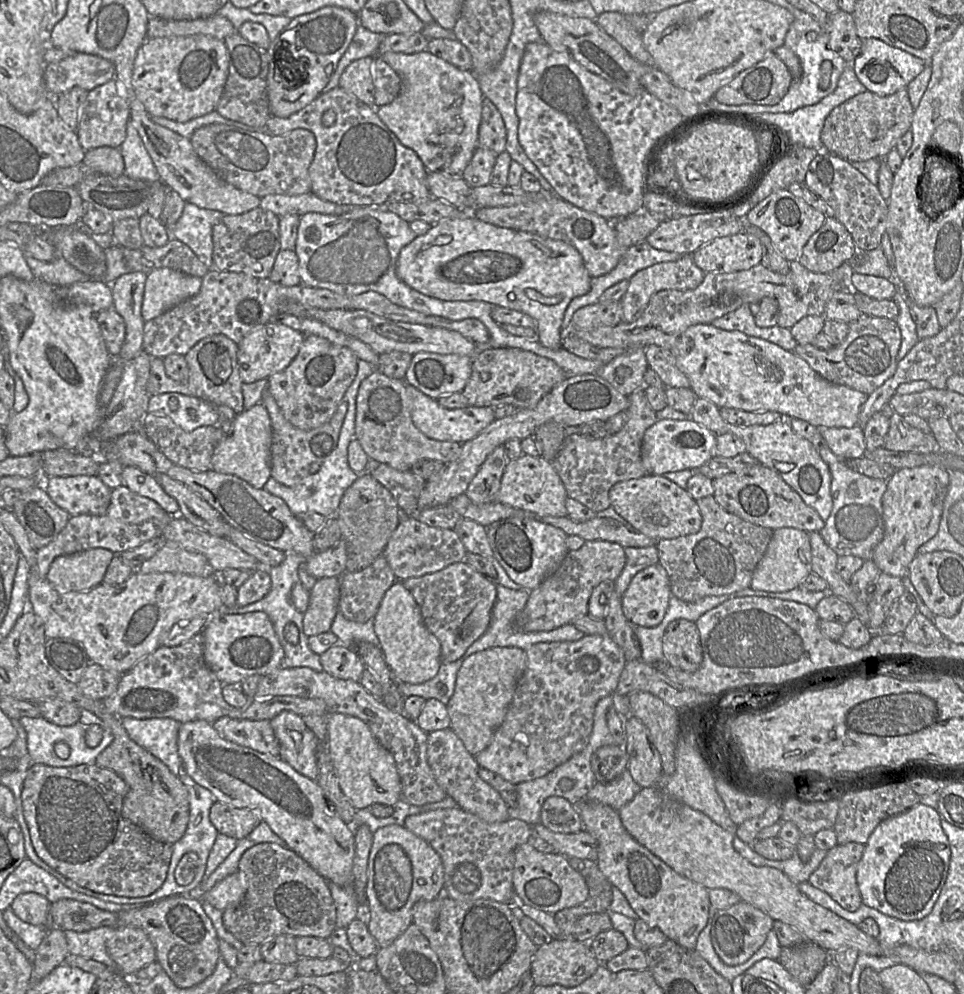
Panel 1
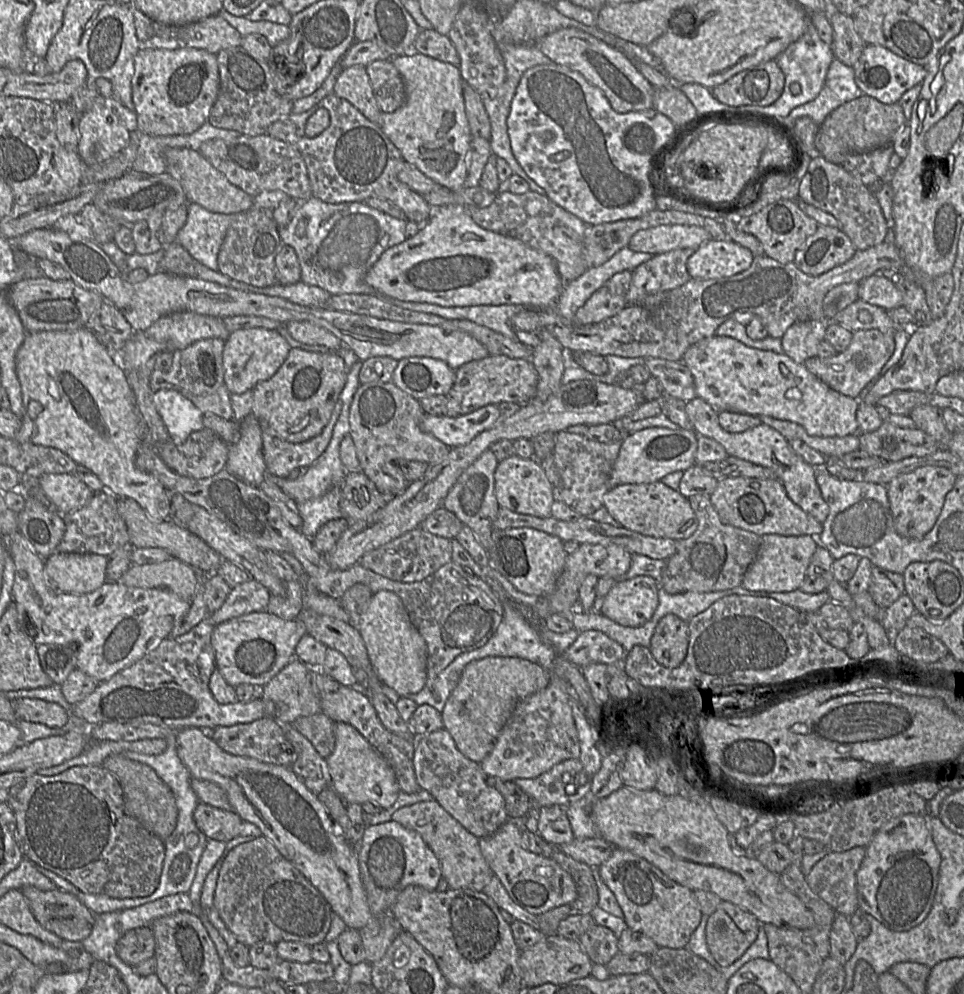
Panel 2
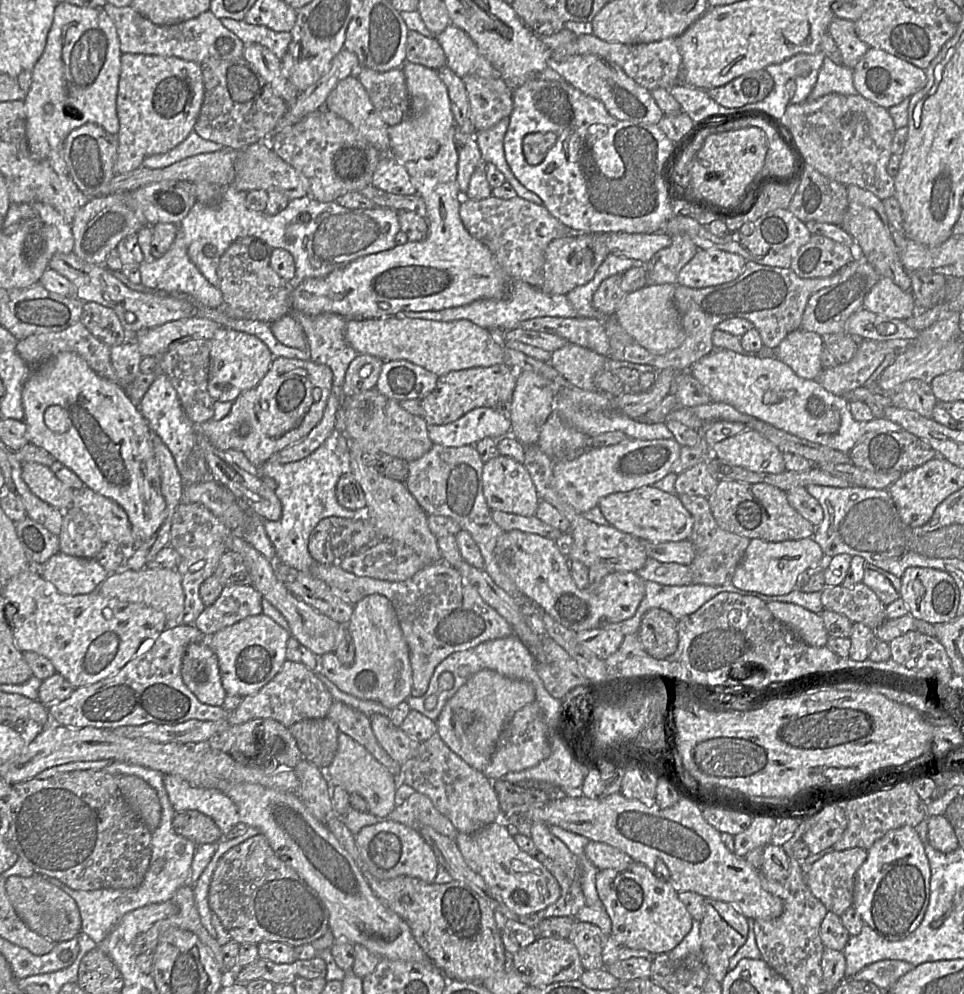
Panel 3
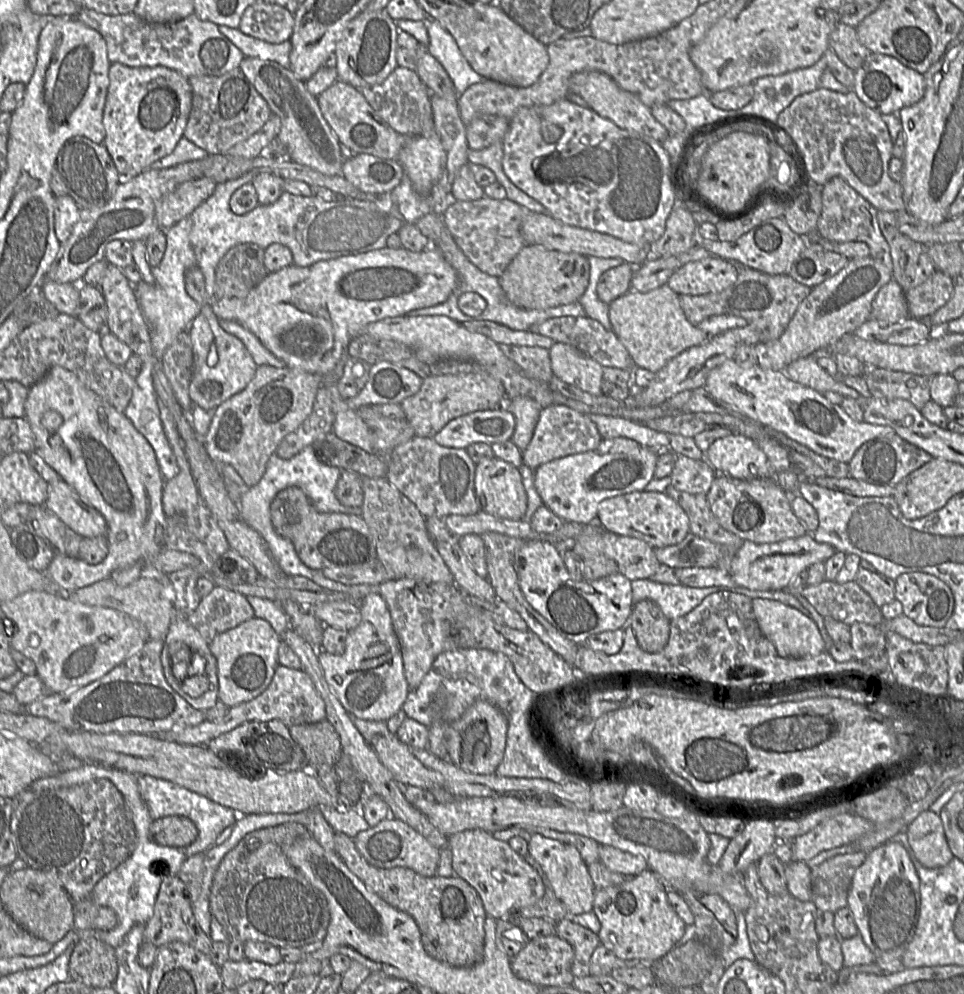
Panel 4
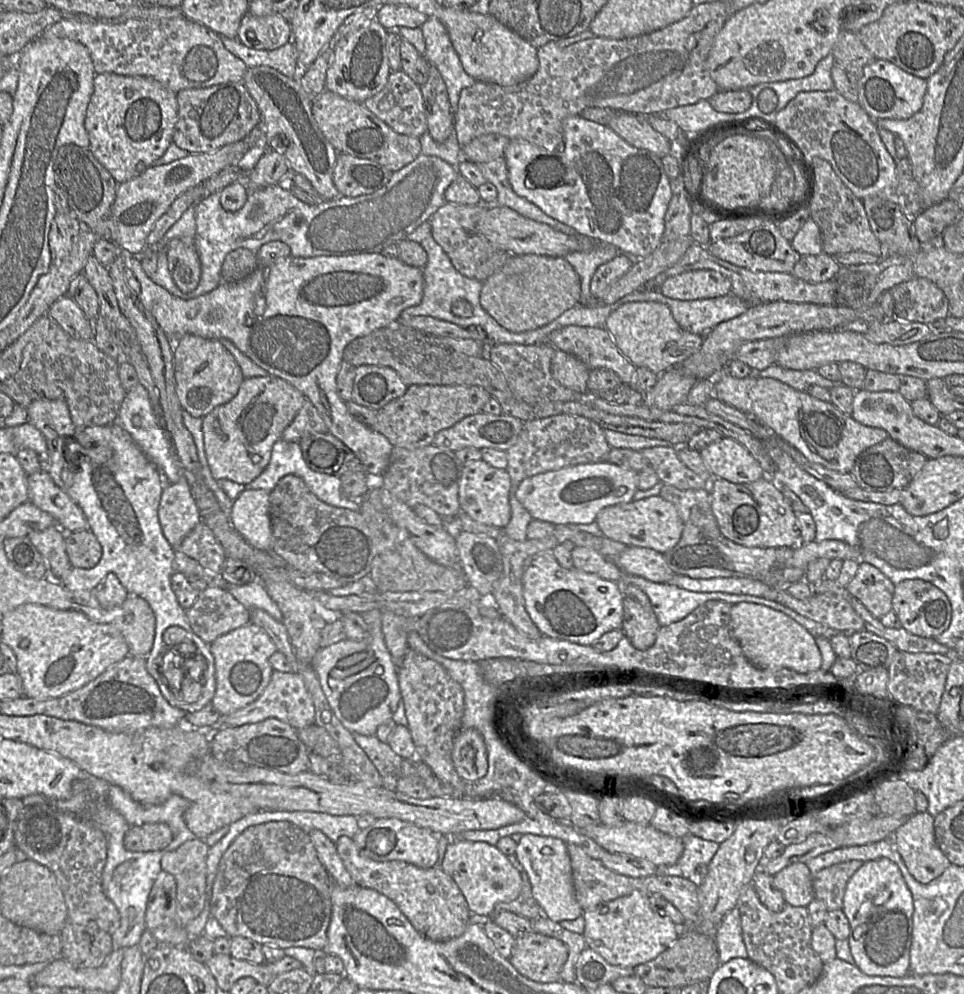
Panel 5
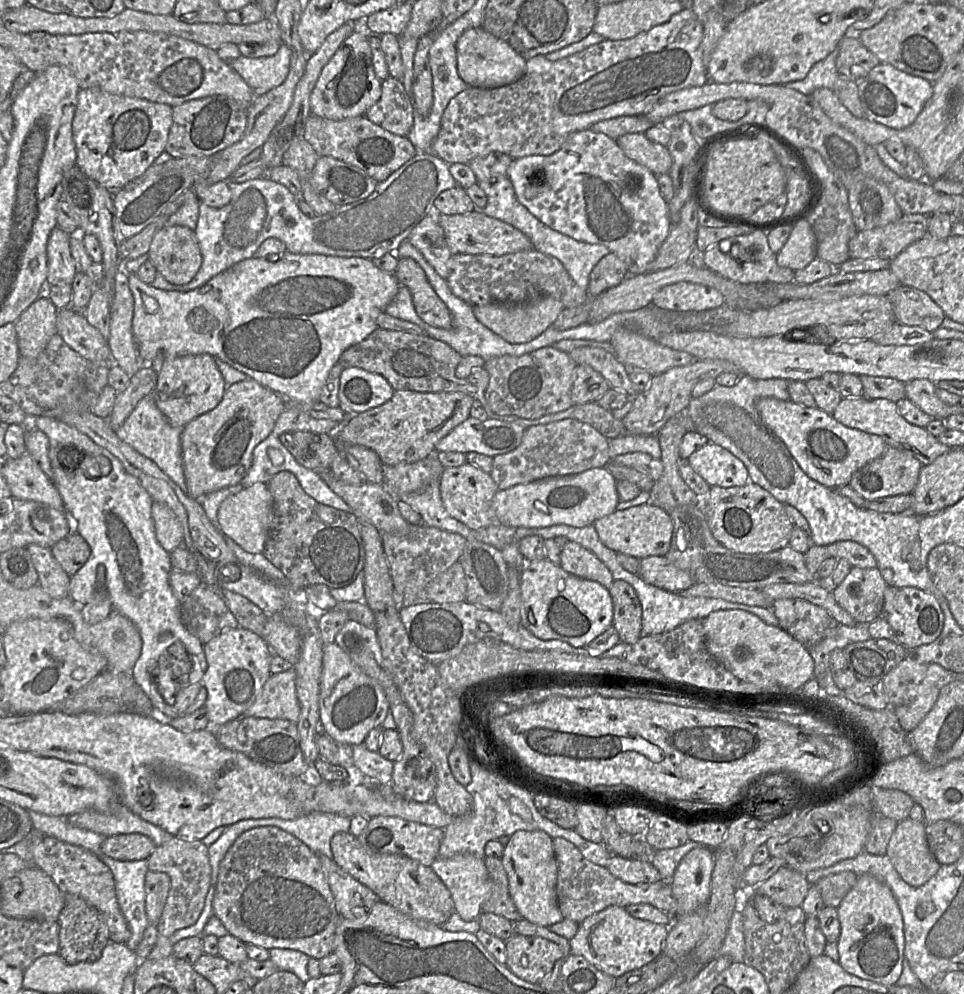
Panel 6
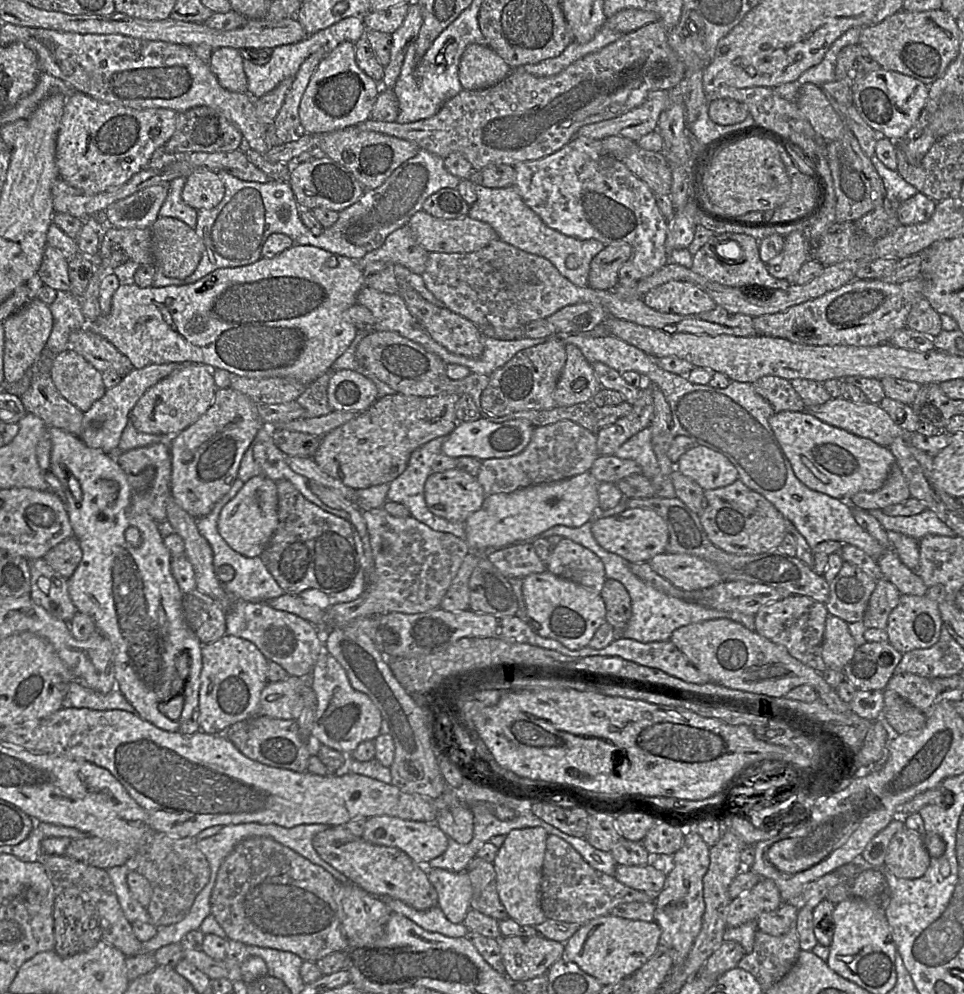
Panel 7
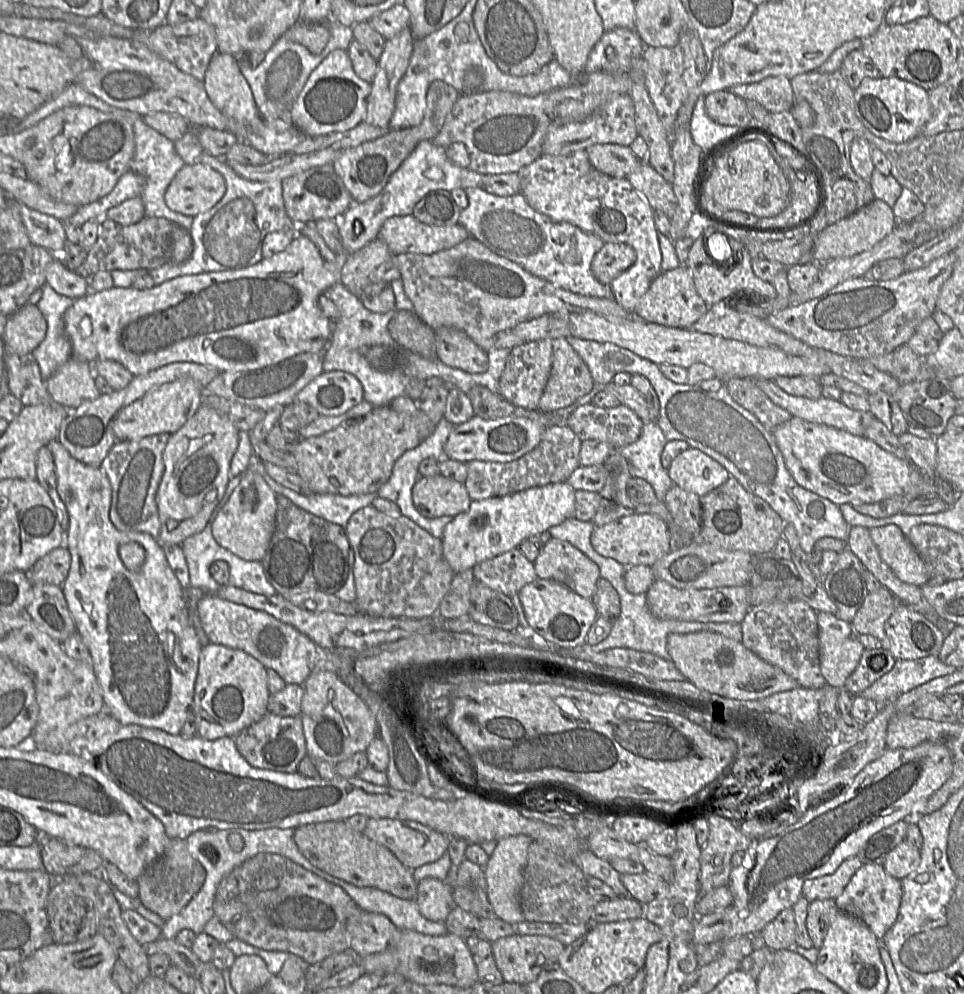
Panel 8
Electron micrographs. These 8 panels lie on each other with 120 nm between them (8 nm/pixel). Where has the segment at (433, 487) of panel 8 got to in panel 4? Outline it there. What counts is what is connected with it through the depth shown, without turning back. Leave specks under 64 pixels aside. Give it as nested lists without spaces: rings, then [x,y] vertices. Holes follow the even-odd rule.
[[[499,458],[480,461],[475,469],[475,494],[480,511],[496,518],[522,520],[527,510],[527,494],[519,468]]]

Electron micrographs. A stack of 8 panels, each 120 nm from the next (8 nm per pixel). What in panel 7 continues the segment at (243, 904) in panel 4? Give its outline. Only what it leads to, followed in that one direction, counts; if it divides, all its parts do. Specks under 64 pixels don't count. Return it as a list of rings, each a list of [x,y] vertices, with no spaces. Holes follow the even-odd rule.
[[[253,836],[239,842],[232,852],[222,862],[215,886],[213,888],[210,905],[211,915],[219,923],[226,933],[228,940],[240,942],[246,946],[270,948],[280,951],[288,951],[299,956],[303,961],[317,962],[327,955],[335,952],[346,952],[348,939],[342,927],[342,911],[340,907],[341,882],[336,880],[329,872],[322,867],[313,864],[292,849],[278,843],[272,838]]]

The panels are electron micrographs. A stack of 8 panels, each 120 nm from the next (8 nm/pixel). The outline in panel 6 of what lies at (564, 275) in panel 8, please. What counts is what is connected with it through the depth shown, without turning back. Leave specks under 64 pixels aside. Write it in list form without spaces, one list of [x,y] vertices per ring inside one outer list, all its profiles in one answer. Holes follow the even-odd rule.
[[[508,176],[499,177],[496,181],[477,181],[485,192],[487,203],[482,209],[486,215],[502,220],[520,230],[531,241],[532,248],[557,258],[568,271],[578,286],[588,289],[590,274],[601,258],[610,253],[602,244],[590,244],[573,239],[542,223],[516,197],[513,185]]]

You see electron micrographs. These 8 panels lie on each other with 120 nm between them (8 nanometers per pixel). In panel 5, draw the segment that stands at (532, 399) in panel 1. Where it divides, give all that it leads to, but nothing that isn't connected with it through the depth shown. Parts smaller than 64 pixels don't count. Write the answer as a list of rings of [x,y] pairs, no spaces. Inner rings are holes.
[[[412,385],[404,395],[378,409],[375,423],[370,427],[384,435],[393,447],[418,449],[432,444],[441,430],[452,427],[467,416],[482,412],[490,399],[490,394],[479,386]]]

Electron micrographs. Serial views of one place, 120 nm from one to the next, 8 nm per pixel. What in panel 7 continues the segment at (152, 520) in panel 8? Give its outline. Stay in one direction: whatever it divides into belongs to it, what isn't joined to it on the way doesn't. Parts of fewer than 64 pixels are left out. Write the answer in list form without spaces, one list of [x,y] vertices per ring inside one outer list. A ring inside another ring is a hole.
[[[167,443],[134,448],[119,452],[114,456],[126,475],[131,492],[131,505],[135,512],[150,515],[157,523],[167,519],[166,502],[171,495],[171,455]]]

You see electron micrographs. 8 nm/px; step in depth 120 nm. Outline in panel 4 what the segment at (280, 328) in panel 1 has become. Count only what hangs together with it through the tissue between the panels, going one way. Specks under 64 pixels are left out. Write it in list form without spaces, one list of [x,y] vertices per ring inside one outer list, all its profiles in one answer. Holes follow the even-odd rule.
[[[198,266],[188,269],[184,280],[188,295],[202,306],[200,314],[193,320],[187,331],[191,338],[194,357],[189,396],[194,406],[205,410],[217,409],[248,386],[258,366],[243,342],[221,327],[212,309],[212,299],[207,299],[201,269]]]

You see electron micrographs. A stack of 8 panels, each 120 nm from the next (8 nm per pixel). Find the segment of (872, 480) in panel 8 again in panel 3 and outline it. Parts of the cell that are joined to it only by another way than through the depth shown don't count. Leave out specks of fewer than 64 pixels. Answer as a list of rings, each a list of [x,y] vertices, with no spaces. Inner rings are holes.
[[[713,349],[689,369],[693,377],[709,395],[711,402],[723,402],[739,412],[771,424],[802,439],[849,453],[862,436],[869,432],[899,432],[902,427],[885,418],[868,422],[856,421],[849,410],[849,402],[827,391],[818,381],[798,377],[793,370],[772,354],[743,355],[726,349]]]

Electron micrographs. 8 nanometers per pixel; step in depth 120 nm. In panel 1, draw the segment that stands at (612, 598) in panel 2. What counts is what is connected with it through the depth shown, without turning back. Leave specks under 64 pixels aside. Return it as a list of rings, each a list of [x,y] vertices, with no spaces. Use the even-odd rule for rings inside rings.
[[[657,563],[633,577],[621,597],[622,610],[632,625],[655,627],[662,622],[671,596],[667,572]]]

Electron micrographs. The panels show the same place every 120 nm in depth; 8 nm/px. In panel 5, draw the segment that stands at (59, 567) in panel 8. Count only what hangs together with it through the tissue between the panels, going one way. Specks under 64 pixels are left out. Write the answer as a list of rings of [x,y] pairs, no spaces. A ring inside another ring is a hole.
[[[89,529],[66,532],[65,549],[70,565],[77,568],[92,568],[102,556],[102,546]]]

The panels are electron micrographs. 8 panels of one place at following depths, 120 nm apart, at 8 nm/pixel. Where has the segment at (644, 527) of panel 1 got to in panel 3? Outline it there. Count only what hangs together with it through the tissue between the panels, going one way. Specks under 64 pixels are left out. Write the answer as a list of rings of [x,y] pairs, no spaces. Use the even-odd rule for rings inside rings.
[[[654,486],[610,494],[599,501],[598,507],[609,526],[639,540],[653,543],[688,540],[693,528],[693,518],[678,495],[661,491]]]

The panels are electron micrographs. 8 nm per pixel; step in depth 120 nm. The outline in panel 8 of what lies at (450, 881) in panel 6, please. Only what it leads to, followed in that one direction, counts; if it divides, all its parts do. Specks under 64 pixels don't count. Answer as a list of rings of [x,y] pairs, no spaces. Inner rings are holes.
[[[425,878],[418,882],[415,902],[424,918],[444,923],[454,907],[452,887],[445,881]]]

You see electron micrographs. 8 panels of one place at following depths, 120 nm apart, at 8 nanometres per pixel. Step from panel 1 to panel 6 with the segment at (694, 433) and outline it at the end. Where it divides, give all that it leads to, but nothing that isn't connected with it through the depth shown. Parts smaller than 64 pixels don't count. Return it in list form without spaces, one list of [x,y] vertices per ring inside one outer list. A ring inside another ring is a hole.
[[[605,467],[593,468],[579,474],[556,476],[498,491],[492,508],[496,521],[506,527],[536,529],[568,525],[583,528],[617,510],[616,484],[617,480]]]

